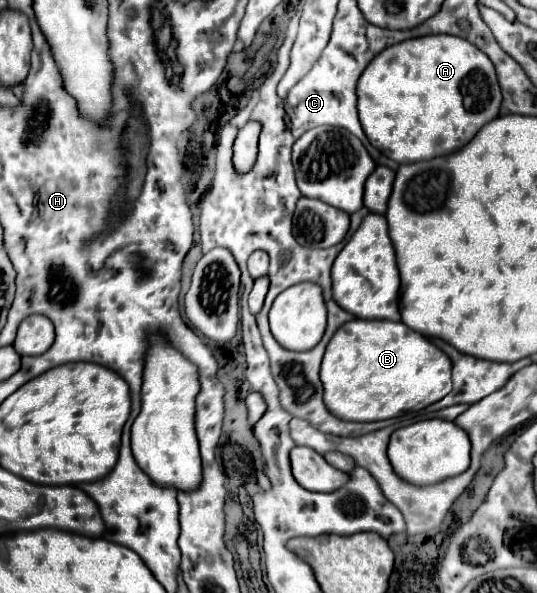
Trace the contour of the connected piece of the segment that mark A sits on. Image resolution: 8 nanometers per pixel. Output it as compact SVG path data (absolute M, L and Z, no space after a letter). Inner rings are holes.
M453 35L409 39L379 53L357 83L359 121L369 143L401 163L449 155L499 115L501 89L491 59Z

